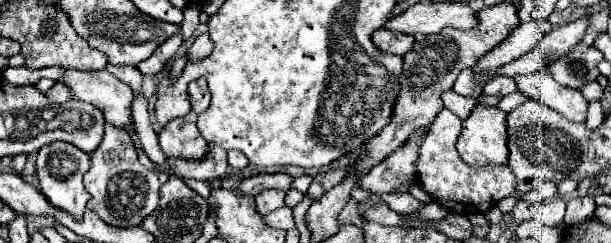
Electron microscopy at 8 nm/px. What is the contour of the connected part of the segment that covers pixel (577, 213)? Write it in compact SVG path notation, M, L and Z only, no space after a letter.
M580 197L580 199L572 199L566 203L568 209L566 209L566 217L564 221L566 223L582 223L586 221L588 217L594 217L594 197Z

